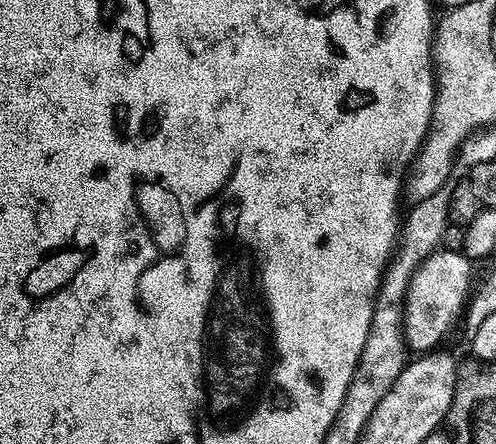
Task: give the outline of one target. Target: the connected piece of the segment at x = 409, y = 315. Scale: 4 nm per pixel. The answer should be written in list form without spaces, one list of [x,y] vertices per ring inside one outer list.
[[[441,247],[428,256],[414,275],[404,311],[404,337],[413,354],[435,350],[455,325],[457,328],[474,289],[472,265],[463,251]]]

